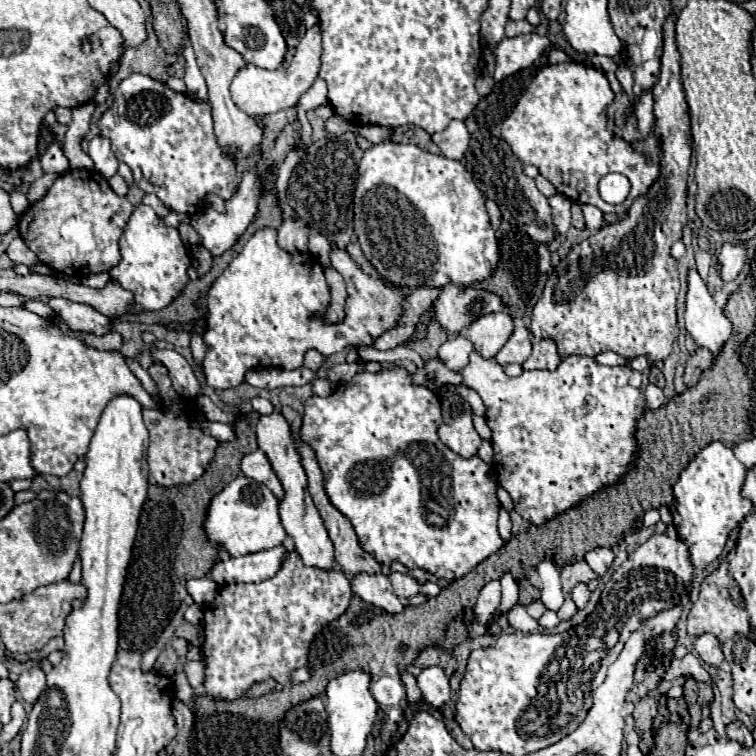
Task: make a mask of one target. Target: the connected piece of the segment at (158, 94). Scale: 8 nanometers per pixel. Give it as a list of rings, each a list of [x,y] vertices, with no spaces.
[[[132,74],[116,88],[110,112],[114,118],[102,118],[100,134],[112,140],[116,158],[132,168],[140,188],[154,192],[160,186],[164,190],[162,198],[170,210],[194,214],[210,192],[222,198],[232,196],[238,184],[234,158],[224,154],[216,142],[208,102],[196,102],[150,76]]]

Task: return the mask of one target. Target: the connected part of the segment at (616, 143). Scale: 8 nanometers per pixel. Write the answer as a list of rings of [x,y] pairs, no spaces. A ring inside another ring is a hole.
[[[574,62],[572,64],[544,66],[532,78],[530,86],[524,90],[518,104],[510,112],[510,116],[502,122],[502,138],[508,142],[512,152],[524,164],[538,166],[540,174],[544,178],[548,178],[560,194],[568,196],[570,200],[574,200],[578,204],[592,204],[592,206],[600,208],[602,212],[616,212],[618,218],[622,218],[626,214],[626,210],[630,208],[630,204],[634,202],[634,198],[642,196],[652,186],[652,182],[658,178],[660,166],[648,164],[646,156],[638,154],[628,142],[612,136],[612,126],[608,122],[608,116],[606,116],[606,106],[612,100],[614,100],[614,92],[610,90],[606,76],[602,72],[598,72],[594,66],[582,66],[582,64],[574,64]],[[610,172],[620,172],[632,182],[628,198],[618,206],[604,202],[598,194],[600,178],[610,174]]]

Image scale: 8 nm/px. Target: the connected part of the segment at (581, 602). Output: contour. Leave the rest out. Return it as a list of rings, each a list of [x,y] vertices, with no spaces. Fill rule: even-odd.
[[[578,584],[572,592],[570,592],[570,598],[578,604],[578,606],[586,606],[588,600],[590,600],[590,590],[586,584]]]

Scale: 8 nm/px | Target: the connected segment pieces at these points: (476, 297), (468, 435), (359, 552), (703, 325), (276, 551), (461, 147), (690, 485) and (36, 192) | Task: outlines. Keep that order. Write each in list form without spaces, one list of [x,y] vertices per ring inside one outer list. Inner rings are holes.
[[[454,284],[442,288],[440,296],[434,302],[434,318],[448,334],[458,334],[478,316],[486,316],[490,312],[502,312],[504,304],[496,294],[476,288],[460,290]]]
[[[448,396],[442,400],[442,418],[444,422],[438,428],[440,440],[462,458],[472,458],[478,452],[482,438],[472,424],[470,404],[460,396]]]
[[[296,440],[296,442],[298,442],[298,452],[300,452],[300,456],[302,456],[302,466],[304,466],[306,476],[308,476],[308,490],[310,490],[312,500],[314,500],[314,504],[316,504],[316,508],[318,508],[322,520],[324,520],[324,526],[326,526],[326,530],[328,530],[328,536],[330,536],[330,540],[332,540],[332,544],[334,544],[336,562],[342,566],[342,572],[344,572],[348,578],[354,578],[354,576],[358,576],[358,574],[362,574],[362,572],[366,572],[366,574],[378,574],[378,572],[380,572],[380,564],[378,564],[368,552],[362,550],[362,546],[360,546],[356,534],[354,534],[354,528],[352,528],[352,524],[348,522],[348,518],[346,518],[344,514],[340,514],[340,512],[330,504],[330,500],[328,500],[328,496],[326,496],[326,492],[324,492],[322,470],[320,470],[320,466],[318,466],[316,458],[314,458],[312,448],[310,448],[308,444],[300,442],[300,440]]]
[[[696,270],[688,274],[688,296],[686,296],[686,330],[694,342],[702,348],[708,348],[714,356],[720,354],[720,348],[732,334],[732,324],[724,316],[722,308],[712,300],[706,282]]]
[[[280,544],[272,550],[228,558],[224,562],[218,562],[208,576],[222,586],[232,582],[262,582],[272,578],[282,568],[286,554],[288,550],[284,548],[284,544]]]
[[[452,120],[452,124],[446,130],[434,134],[432,140],[446,158],[456,158],[456,160],[462,160],[470,146],[470,134],[464,122],[460,120]]]
[[[712,442],[696,454],[688,468],[680,474],[674,486],[674,500],[669,506],[678,536],[688,544],[692,564],[696,570],[704,570],[724,550],[730,532],[750,512],[752,502],[746,500],[740,490],[744,484],[746,466],[720,442]]]
[[[44,174],[40,180],[36,180],[36,182],[32,184],[32,188],[28,190],[28,200],[30,200],[30,204],[36,202],[36,200],[40,200],[40,198],[46,194],[46,190],[52,186],[54,180],[56,180],[56,174]]]

